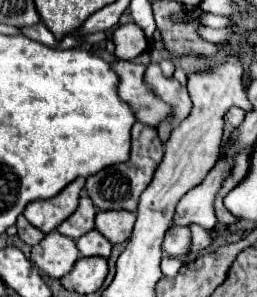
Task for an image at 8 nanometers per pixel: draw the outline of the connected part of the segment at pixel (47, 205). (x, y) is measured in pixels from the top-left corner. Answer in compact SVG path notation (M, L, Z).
M76 178L58 196L30 202L24 210L26 220L38 230L42 230L44 234L56 230L58 224L64 222L72 214L72 210L76 210L82 188L84 188L84 178Z

